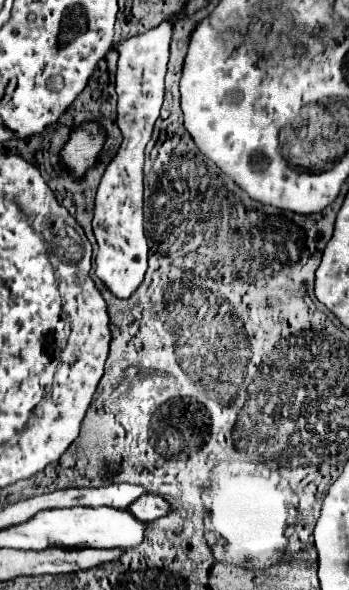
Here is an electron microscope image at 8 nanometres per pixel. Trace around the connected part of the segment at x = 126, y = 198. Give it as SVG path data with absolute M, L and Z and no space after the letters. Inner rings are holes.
M163 22L161 26L145 32L141 36L139 48L131 48L131 62L127 62L127 76L133 74L133 80L119 80L119 106L117 108L117 124L123 132L123 144L117 156L109 162L95 200L95 218L93 218L93 234L99 244L97 252L97 268L95 276L107 286L107 290L115 298L131 298L133 292L141 286L145 270L149 246L145 238L144 228L144 159L145 146L151 138L153 124L159 118L161 102L163 102L163 80L167 72L169 60L169 42L171 42L171 22Z

